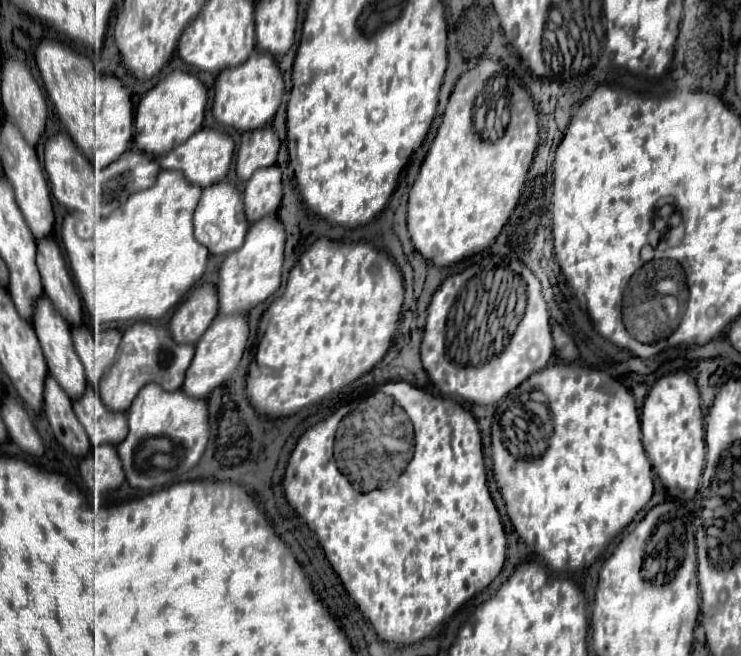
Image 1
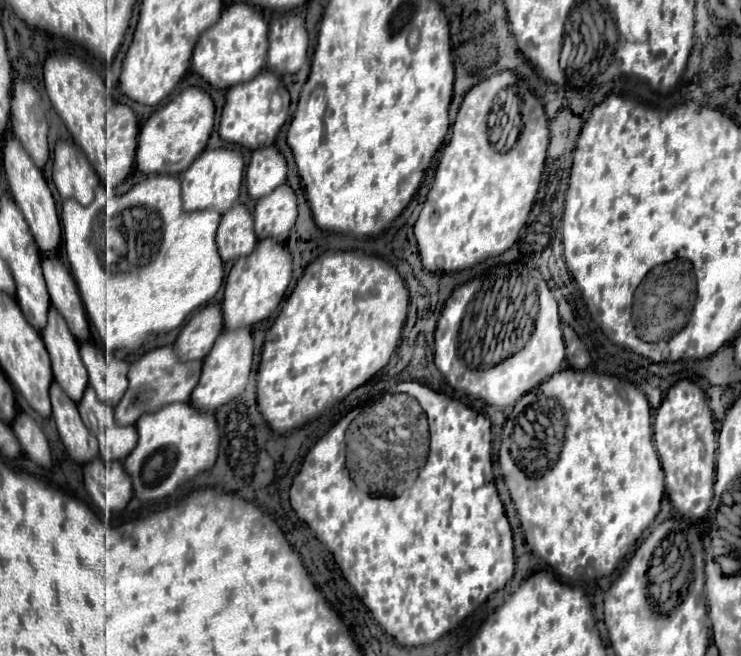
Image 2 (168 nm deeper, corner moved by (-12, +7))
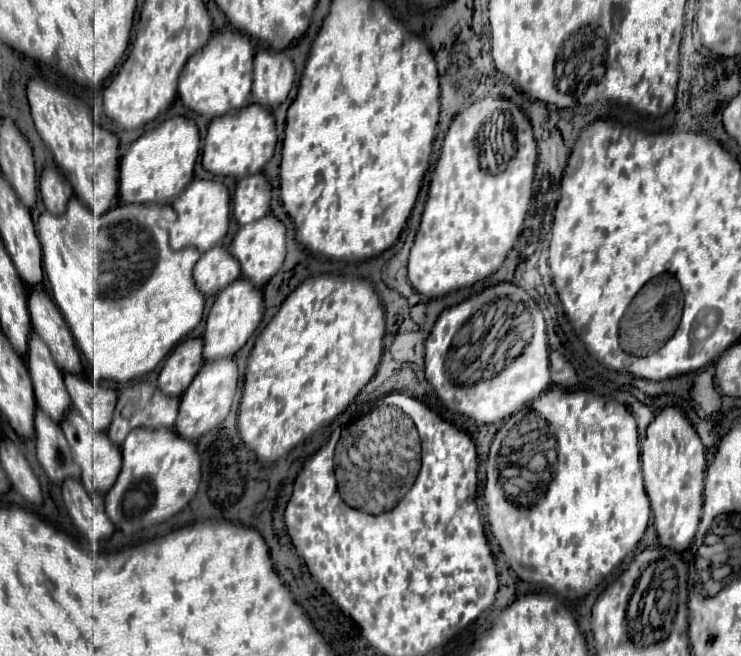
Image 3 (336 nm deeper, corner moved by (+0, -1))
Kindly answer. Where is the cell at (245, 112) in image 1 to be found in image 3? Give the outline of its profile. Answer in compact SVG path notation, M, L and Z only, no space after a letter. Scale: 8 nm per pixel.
M248 105L244 111L222 115L220 119L210 121L208 133L202 149L202 167L212 175L242 179L246 175L256 175L272 159L276 149L276 125L268 109Z

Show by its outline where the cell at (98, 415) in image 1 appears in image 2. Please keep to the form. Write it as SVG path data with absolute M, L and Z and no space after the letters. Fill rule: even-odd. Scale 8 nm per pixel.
M92 387L86 389L82 401L78 403L78 409L84 423L94 431L100 443L100 457L104 461L122 461L128 455L128 451L136 447L136 427L118 425L114 419L114 407L108 407L108 403L100 401ZM90 415L94 417L94 425L90 425Z

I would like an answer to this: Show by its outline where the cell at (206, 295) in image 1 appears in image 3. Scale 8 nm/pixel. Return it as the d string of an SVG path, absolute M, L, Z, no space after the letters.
M188 339L180 343L166 359L158 379L156 387L168 397L178 397L188 389L188 383L196 377L196 371L200 371L204 359L202 359L202 339Z

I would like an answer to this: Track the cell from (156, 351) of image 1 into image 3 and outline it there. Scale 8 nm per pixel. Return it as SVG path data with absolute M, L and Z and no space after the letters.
M130 383L120 391L118 405L114 409L114 419L108 429L108 437L112 443L116 443L120 447L132 429L138 429L138 427L172 429L172 423L176 421L176 415L178 415L178 405L180 405L178 397L162 395L152 383Z

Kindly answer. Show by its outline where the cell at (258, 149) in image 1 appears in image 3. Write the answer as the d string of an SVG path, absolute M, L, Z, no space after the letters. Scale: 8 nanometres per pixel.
M262 173L238 181L234 191L234 217L240 225L262 219L270 213L270 185Z

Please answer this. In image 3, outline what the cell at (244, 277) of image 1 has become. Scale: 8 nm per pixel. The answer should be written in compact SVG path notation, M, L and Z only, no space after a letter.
M236 279L232 285L220 291L206 319L204 361L234 357L246 345L250 335L256 331L256 327L260 325L262 311L264 311L264 295L260 289L252 287L252 283L248 283L246 279Z

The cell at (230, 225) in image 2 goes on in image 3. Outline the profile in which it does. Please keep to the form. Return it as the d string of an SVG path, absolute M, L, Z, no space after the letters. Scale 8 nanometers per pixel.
M222 245L206 251L194 267L194 283L204 297L218 295L240 277L240 263Z

